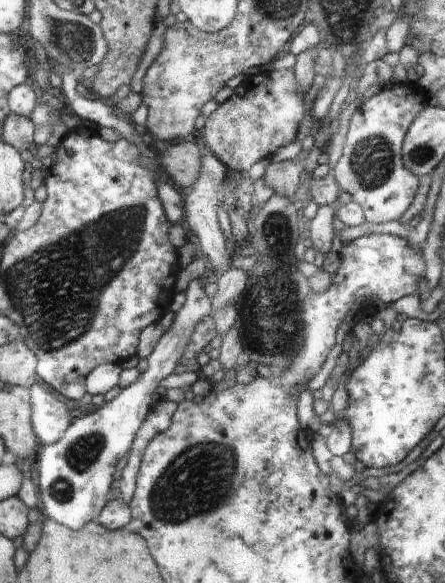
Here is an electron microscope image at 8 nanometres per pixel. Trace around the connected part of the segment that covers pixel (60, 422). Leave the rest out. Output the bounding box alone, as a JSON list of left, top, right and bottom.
[32,383,74,445]

